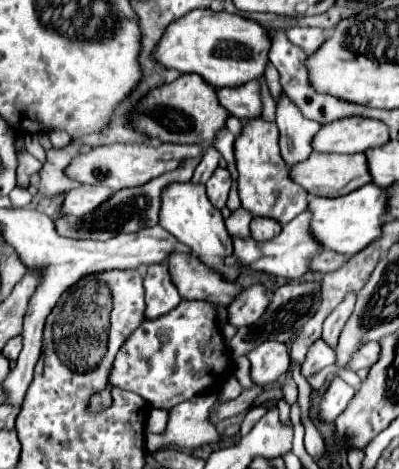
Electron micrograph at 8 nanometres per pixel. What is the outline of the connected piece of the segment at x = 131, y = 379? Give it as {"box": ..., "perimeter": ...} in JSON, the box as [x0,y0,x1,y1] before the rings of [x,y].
{"box":[110,299,234,409],"perimeter":[[[182,299],[180,305],[172,311],[168,311],[164,317],[158,317],[154,321],[144,321],[132,337],[124,343],[120,353],[116,355],[114,369],[110,375],[110,385],[128,389],[144,397],[152,407],[158,409],[172,409],[182,401],[188,401],[200,393],[208,393],[210,389],[216,391],[224,383],[226,375],[230,377],[234,373],[234,361],[232,355],[226,349],[224,337],[220,333],[220,325],[216,325],[216,305],[206,303],[206,301],[188,301]]]}

